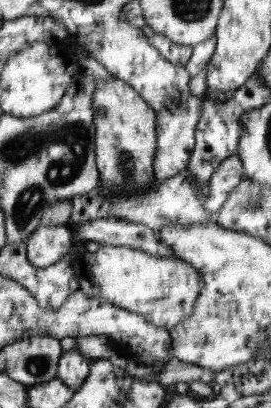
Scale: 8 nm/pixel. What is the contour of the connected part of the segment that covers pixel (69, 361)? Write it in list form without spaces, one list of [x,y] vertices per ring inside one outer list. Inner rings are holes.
[[[78,348],[63,351],[57,366],[57,378],[62,380],[72,392],[78,392],[90,374],[90,361]]]

